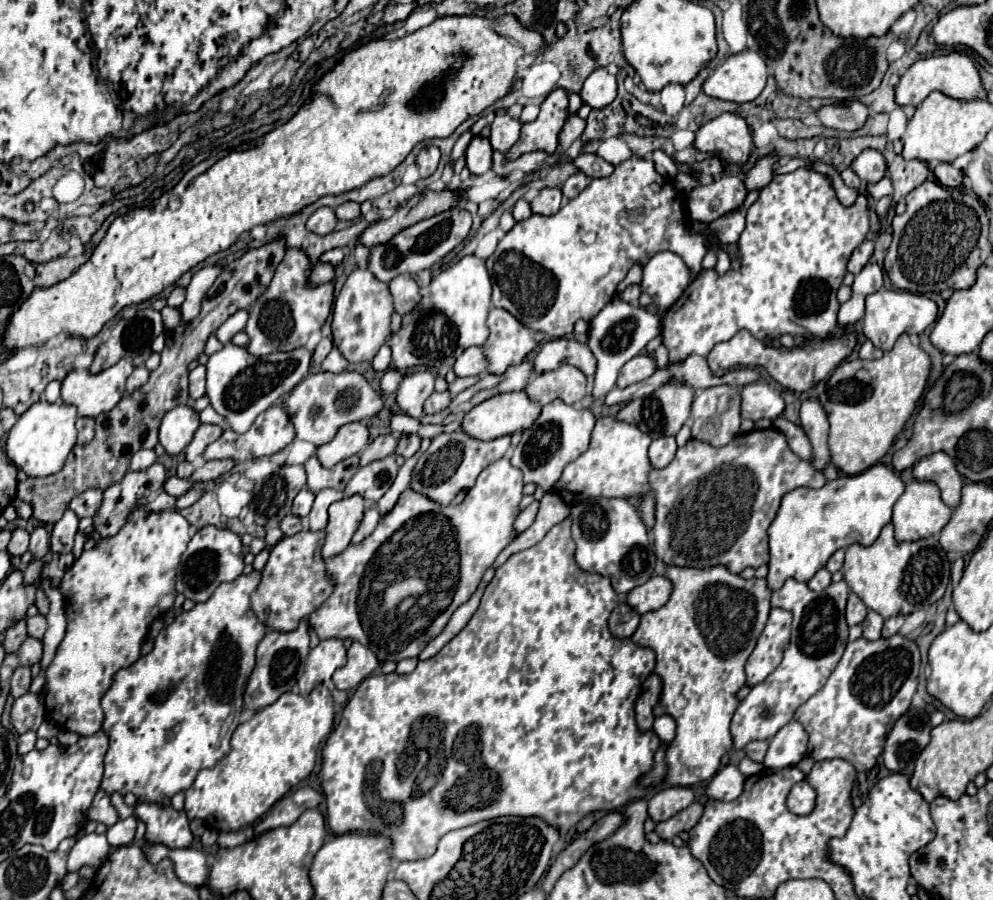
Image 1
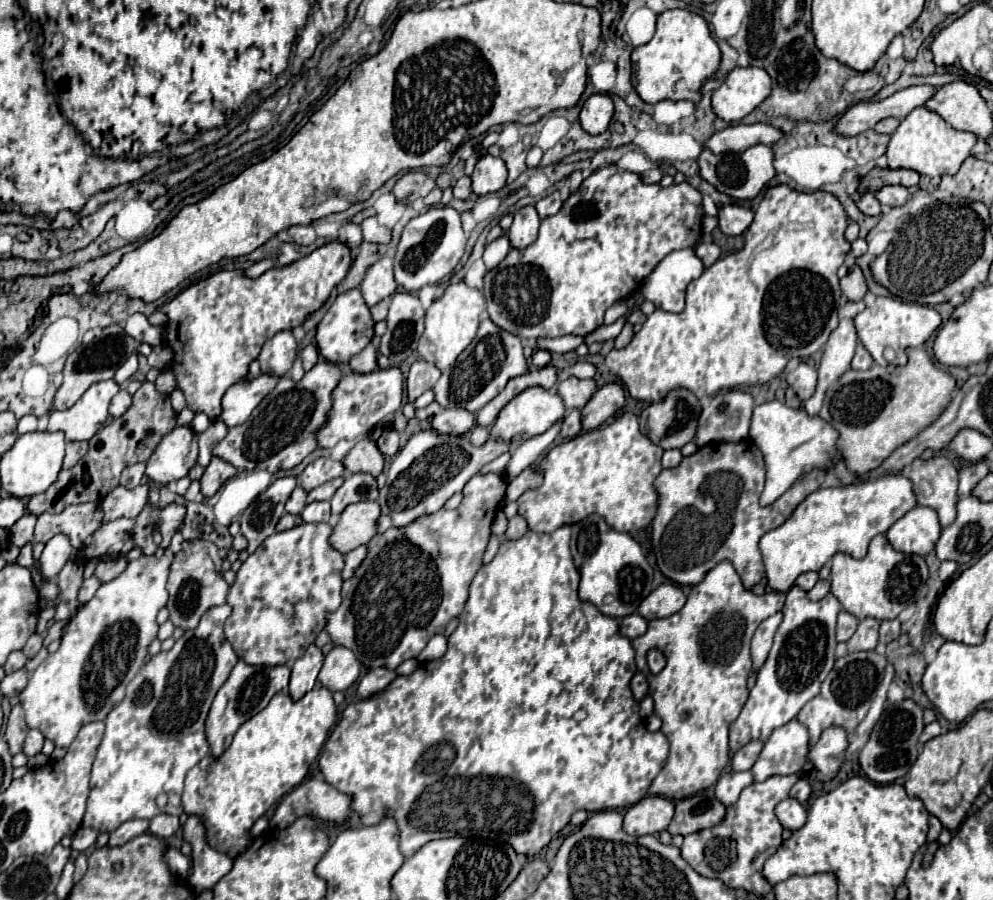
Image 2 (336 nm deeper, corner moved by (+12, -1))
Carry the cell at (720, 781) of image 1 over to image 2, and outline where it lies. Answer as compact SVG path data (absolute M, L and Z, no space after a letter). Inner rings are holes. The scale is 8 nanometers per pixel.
M728 772L728 774L722 774L720 780L716 782L716 798L724 804L724 806L730 806L738 800L740 792L750 786L754 782L752 774L750 772Z

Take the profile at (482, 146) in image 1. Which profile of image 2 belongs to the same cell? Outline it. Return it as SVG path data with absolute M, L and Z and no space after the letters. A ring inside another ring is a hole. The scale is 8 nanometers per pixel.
M490 154L482 156L472 174L472 190L478 196L486 196L490 192L498 192L504 188L508 178L508 170L502 158L494 158Z

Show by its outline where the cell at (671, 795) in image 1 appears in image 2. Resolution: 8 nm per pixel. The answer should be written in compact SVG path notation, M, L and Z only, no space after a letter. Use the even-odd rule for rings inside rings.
M648 796L638 804L630 806L624 814L626 834L658 834L668 828L674 816L674 804L662 796Z

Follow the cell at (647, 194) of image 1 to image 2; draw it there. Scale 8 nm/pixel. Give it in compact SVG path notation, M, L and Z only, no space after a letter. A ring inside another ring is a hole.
M604 166L600 170L596 170L590 178L586 178L580 184L580 190L570 194L570 198L564 202L564 206L560 208L558 214L548 216L542 220L540 224L540 232L534 244L530 244L524 250L510 250L510 254L504 258L504 262L494 268L492 272L488 272L484 276L484 296L486 296L486 304L488 304L488 314L490 320L494 324L498 324L500 328L504 328L506 332L512 332L524 340L536 340L536 338L558 338L564 334L574 334L574 336L586 336L590 332L594 332L598 326L604 324L604 312L618 300L626 300L630 296L634 296L644 278L658 266L658 262L668 256L674 250L682 250L682 248L694 248L702 242L702 218L704 218L704 208L702 208L702 194L692 188L688 182L682 184L670 184L668 188L662 188L660 184L644 184L640 180L638 174L622 170L618 166Z

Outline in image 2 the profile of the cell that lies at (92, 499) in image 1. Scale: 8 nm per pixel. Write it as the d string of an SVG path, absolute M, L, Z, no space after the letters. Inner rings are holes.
M96 502L68 506L62 514L44 512L38 516L34 542L48 542L56 534L66 534L74 550L80 550L84 542L96 532L96 528L102 526L102 520L104 512Z

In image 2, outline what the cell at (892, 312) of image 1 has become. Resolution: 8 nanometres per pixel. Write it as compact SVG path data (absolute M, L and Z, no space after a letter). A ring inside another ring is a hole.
M878 296L876 302L860 312L856 316L856 332L860 342L866 346L866 350L872 354L874 362L880 366L904 366L908 362L908 348L918 348L922 346L934 330L940 328L942 316L932 308L932 306L922 306L922 304L912 304L912 302L900 302L894 298L884 298Z

